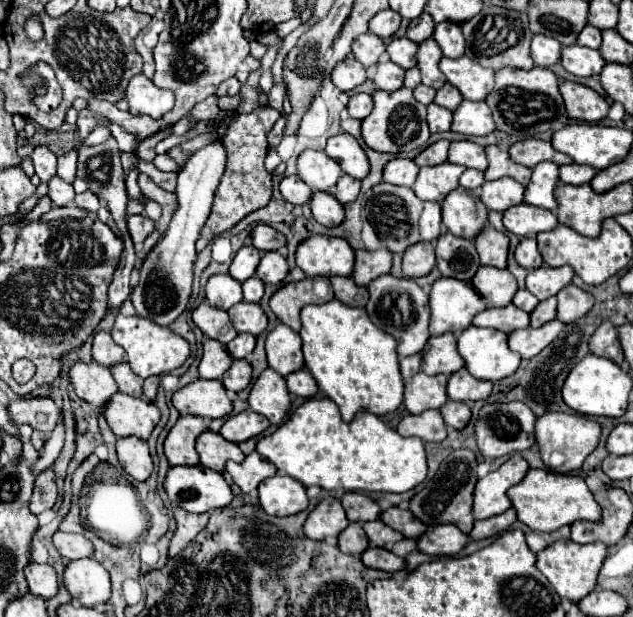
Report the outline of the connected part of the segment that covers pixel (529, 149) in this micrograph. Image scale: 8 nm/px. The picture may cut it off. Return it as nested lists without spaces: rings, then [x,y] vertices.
[[[525,139],[517,141],[511,149],[509,155],[515,163],[525,165],[525,167],[535,167],[541,161],[553,161],[557,165],[569,165],[573,159],[565,153],[559,153],[553,149],[551,143],[541,141],[541,139]]]

